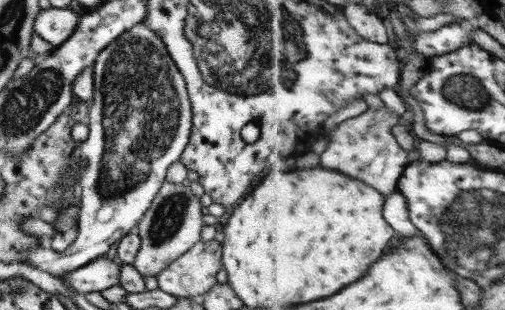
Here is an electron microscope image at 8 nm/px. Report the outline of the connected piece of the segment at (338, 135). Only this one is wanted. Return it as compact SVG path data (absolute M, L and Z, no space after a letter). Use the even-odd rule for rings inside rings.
M383 106L378 110L368 109L364 114L345 120L327 134L329 145L322 154L322 166L344 172L352 178L358 178L384 196L396 192L396 184L402 179L403 172L410 165L408 151L404 150L393 133L393 126L400 122L400 115L396 115ZM362 156L362 158L358 158ZM370 156L370 158L364 158Z

